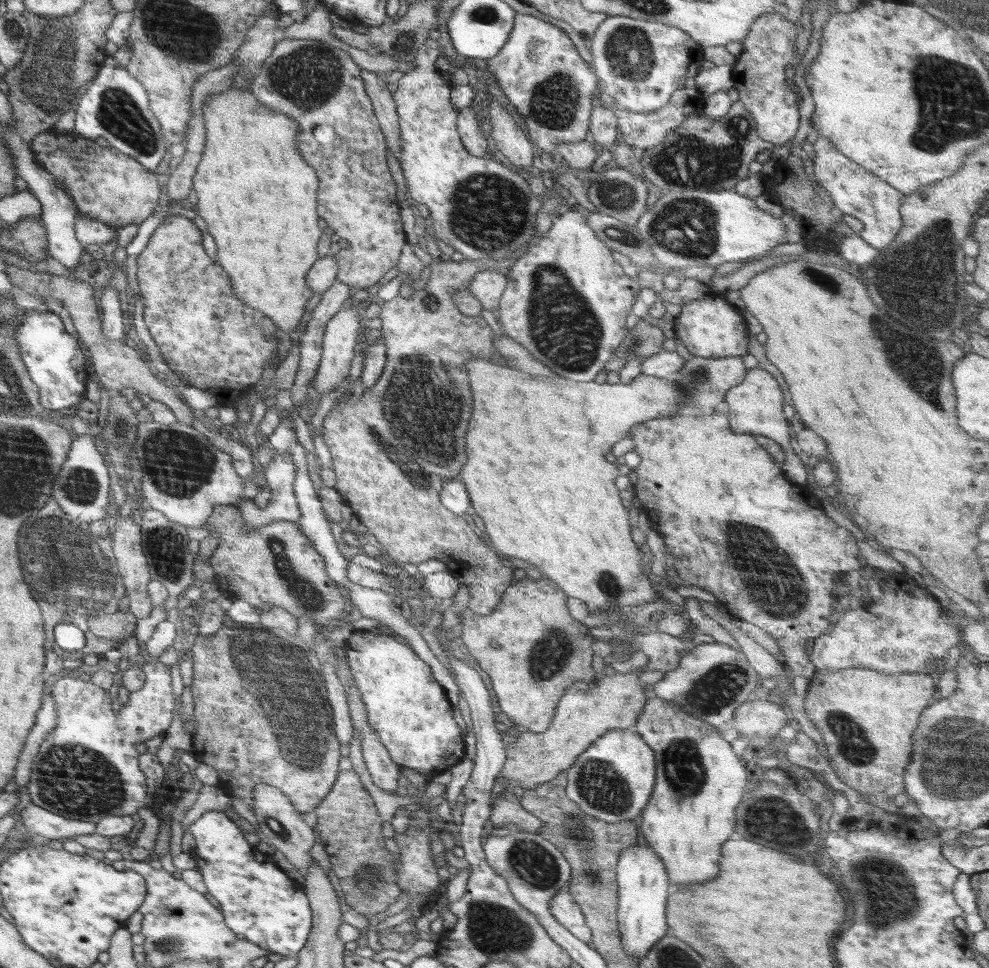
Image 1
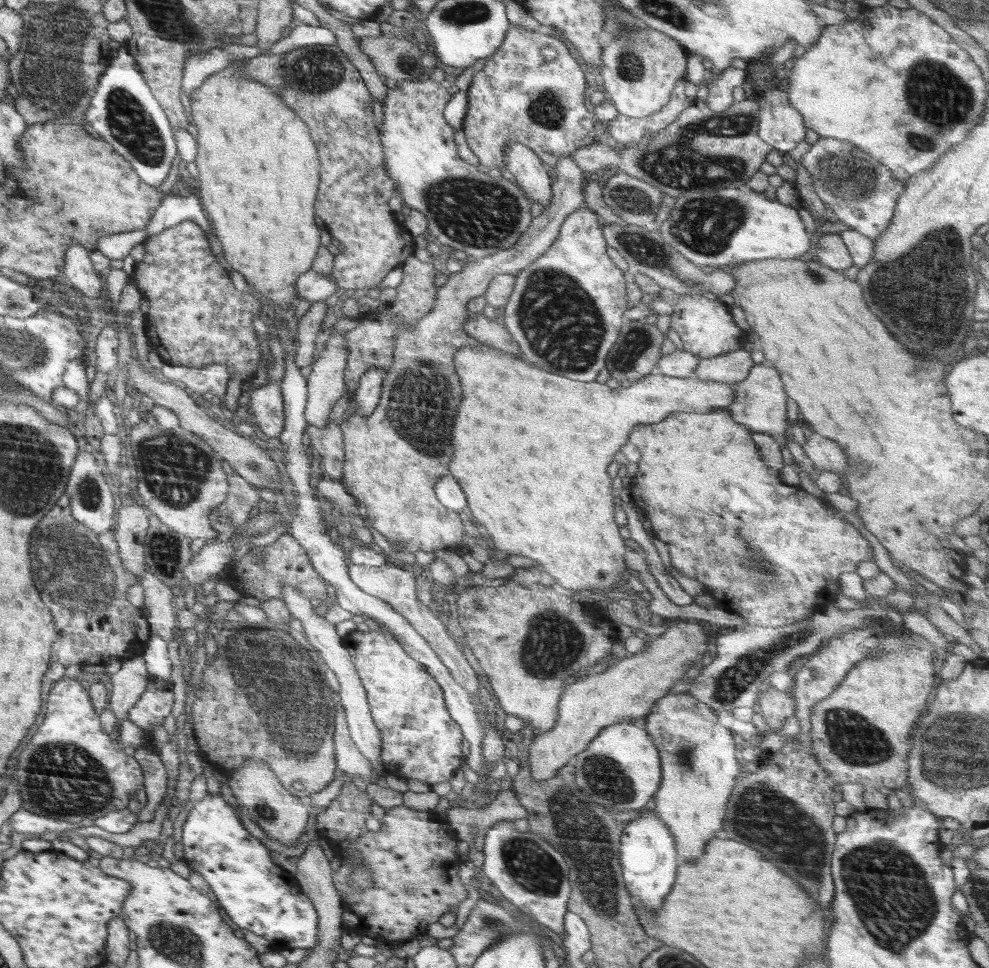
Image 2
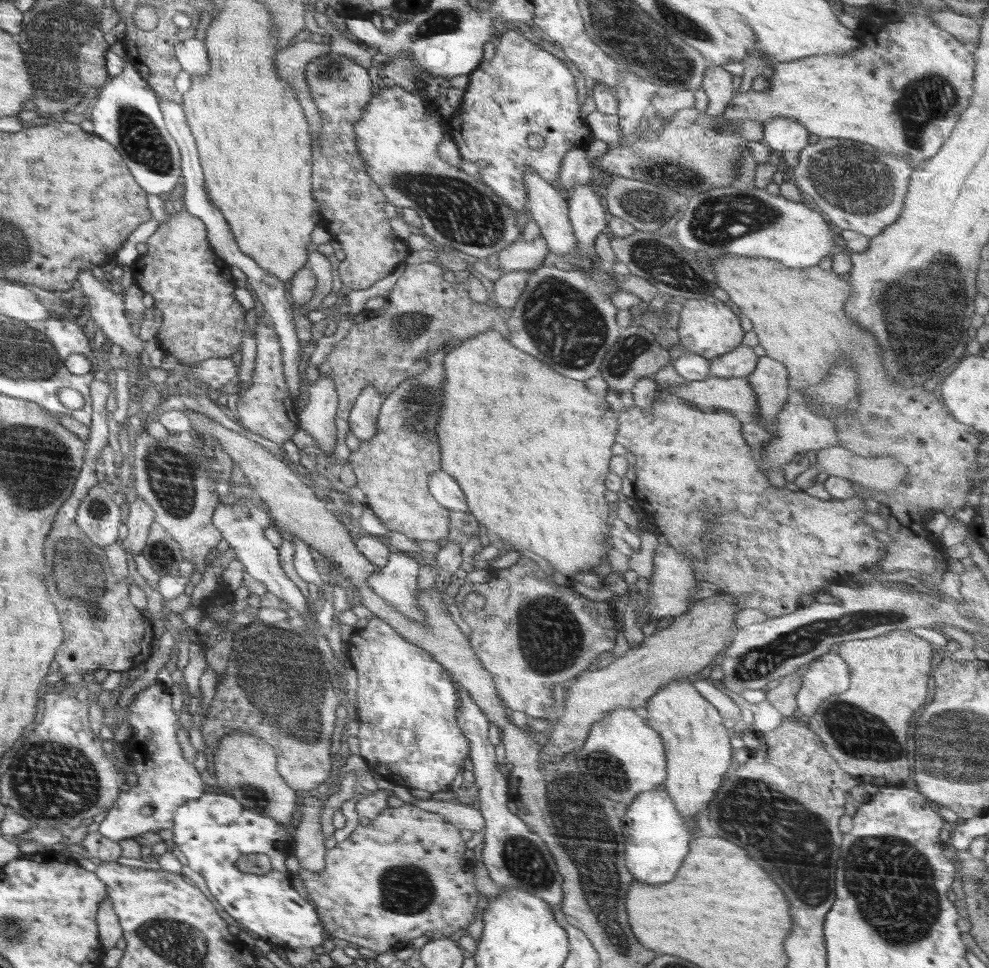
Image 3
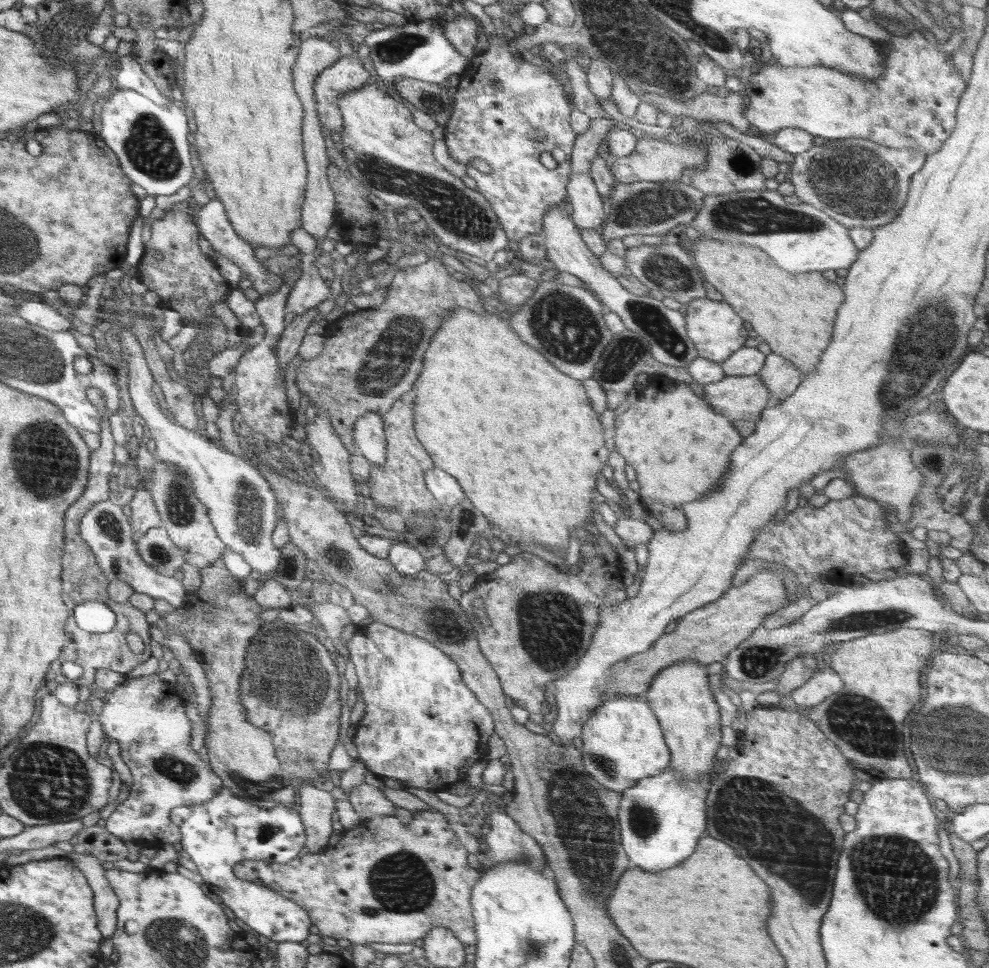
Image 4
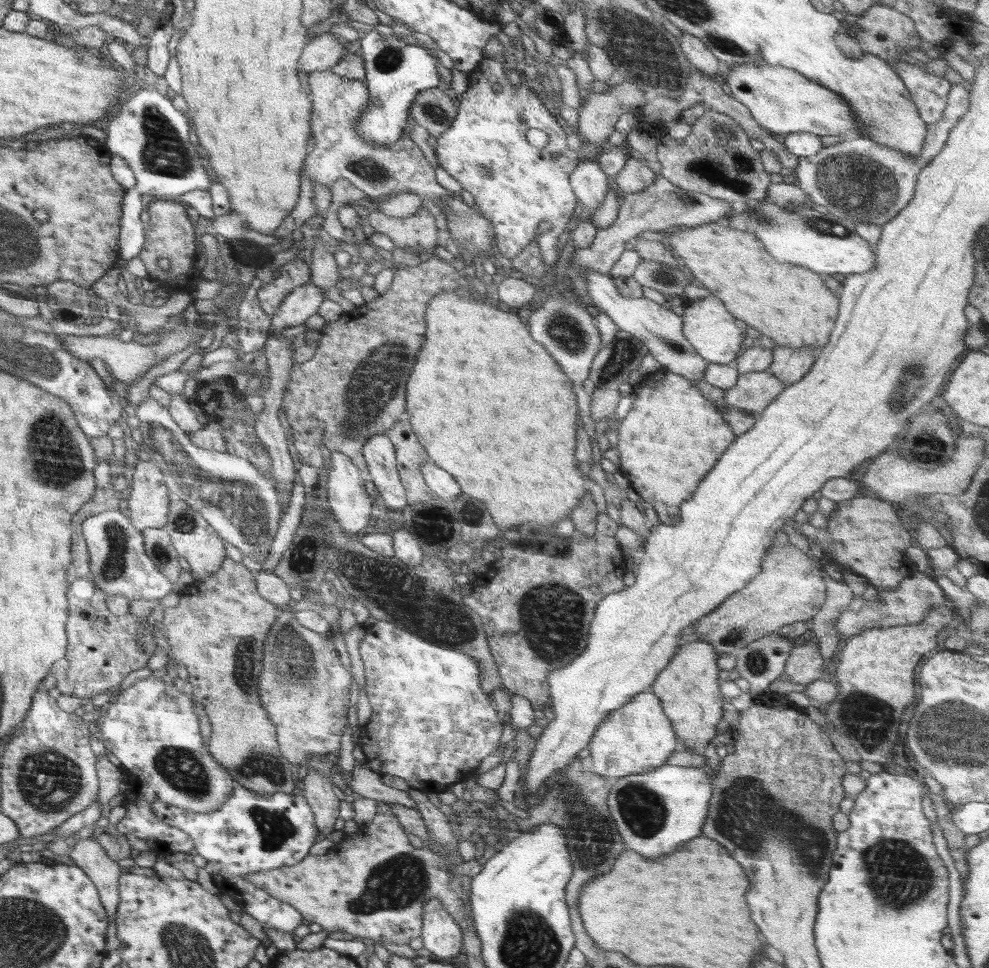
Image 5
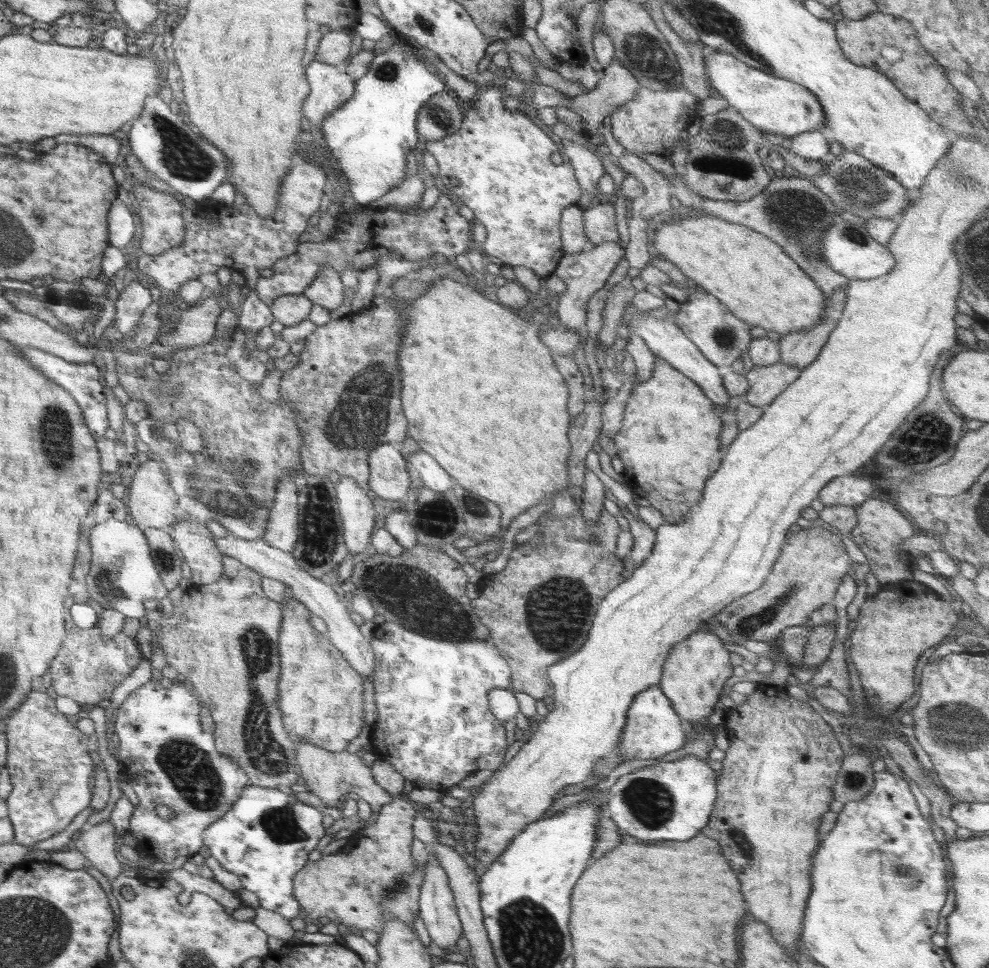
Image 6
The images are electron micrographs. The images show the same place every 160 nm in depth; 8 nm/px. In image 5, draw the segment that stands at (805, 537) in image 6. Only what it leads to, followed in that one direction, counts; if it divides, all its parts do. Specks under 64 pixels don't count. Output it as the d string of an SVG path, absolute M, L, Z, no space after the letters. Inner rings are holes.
M794 546L772 548L762 560L760 574L757 574L742 590L732 594L720 607L692 624L700 641L707 642L717 650L717 654L737 655L742 648L779 628L795 622L806 622L821 609L826 601L826 585L823 581L821 562L816 562L807 553Z

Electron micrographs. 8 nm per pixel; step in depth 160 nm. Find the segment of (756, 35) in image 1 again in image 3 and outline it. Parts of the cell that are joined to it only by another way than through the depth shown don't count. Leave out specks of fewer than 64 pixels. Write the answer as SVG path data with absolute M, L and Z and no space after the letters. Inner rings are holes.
M773 117L764 123L762 142L775 151L800 152L809 145L811 132L798 121L786 117Z

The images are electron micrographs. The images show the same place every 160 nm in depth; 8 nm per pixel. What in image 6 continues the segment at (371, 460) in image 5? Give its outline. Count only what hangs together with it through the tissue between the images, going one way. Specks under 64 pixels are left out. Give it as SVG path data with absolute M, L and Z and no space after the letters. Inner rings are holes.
M381 443L368 458L368 487L383 500L402 500L410 492L410 476L406 460L397 444Z

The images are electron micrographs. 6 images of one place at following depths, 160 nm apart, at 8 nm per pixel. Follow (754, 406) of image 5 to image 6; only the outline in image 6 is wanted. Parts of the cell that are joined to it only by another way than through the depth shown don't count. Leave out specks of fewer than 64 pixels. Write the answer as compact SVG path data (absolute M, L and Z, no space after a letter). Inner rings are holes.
M782 362L768 366L754 366L745 376L750 388L743 398L752 406L766 407L782 394L788 385L794 383L800 373L798 367L788 366Z

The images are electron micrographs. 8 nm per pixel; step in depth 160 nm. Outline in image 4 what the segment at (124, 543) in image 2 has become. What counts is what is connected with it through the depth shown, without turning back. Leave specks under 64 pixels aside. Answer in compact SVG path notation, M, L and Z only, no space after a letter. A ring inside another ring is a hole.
M138 490L131 500L130 527L136 530L136 536L140 538L161 525L161 515L150 492Z

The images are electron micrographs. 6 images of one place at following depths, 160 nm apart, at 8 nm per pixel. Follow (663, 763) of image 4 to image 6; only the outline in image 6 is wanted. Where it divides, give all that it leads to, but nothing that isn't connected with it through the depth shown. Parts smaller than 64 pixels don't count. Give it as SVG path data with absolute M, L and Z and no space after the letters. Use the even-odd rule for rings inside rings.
M658 684L652 685L633 698L627 712L626 724L621 732L617 754L626 756L626 760L658 759L682 748L685 736L683 721L674 710L669 698L662 692Z

